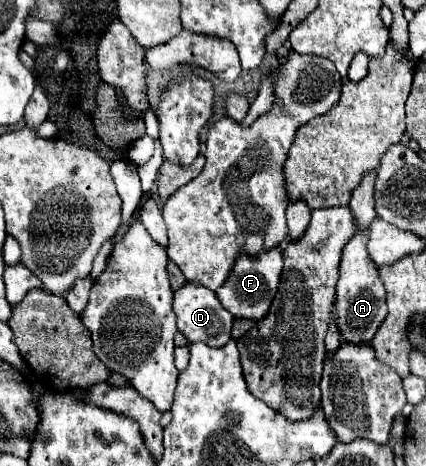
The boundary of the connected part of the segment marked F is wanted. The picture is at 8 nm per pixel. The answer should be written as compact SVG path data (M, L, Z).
M280 247L268 249L266 253L258 253L258 257L238 255L238 261L234 263L230 277L224 281L222 287L216 289L216 297L234 317L260 321L272 305L272 299L280 283L280 273L282 273L282 249Z

